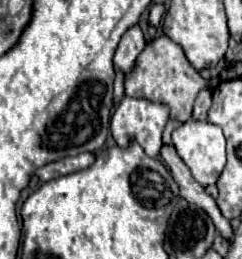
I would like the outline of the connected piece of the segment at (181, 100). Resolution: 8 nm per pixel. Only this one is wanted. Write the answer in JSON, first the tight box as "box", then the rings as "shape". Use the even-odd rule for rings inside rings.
{"box":[125,35,219,121],"shape":[[[159,35],[151,43],[147,43],[147,47],[137,59],[133,73],[125,77],[125,93],[129,97],[143,97],[153,103],[163,103],[171,109],[173,119],[189,121],[197,93],[201,89],[207,89],[208,85],[215,88],[219,83],[219,77],[203,79],[203,75],[197,69],[193,69],[193,65],[185,57],[181,45],[177,45],[165,35]]]}

